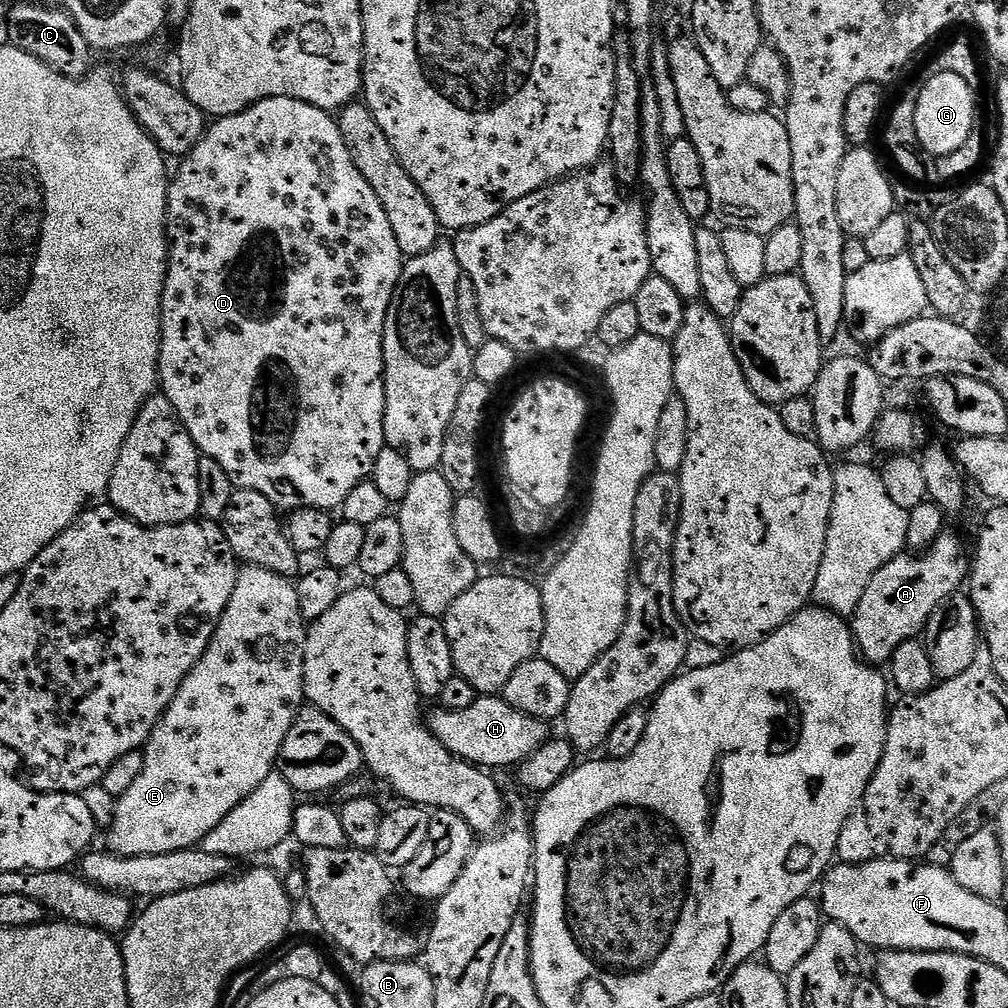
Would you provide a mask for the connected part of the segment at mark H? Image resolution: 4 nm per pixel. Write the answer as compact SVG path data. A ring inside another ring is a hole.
M477 695L474 703L466 710L450 710L439 706L433 707L432 713L427 713L428 729L450 750L450 754L474 764L485 770L506 768L510 764L518 766L521 761L541 748L550 738L549 725L545 721L534 718L530 714L522 714L522 710L514 710L499 695Z

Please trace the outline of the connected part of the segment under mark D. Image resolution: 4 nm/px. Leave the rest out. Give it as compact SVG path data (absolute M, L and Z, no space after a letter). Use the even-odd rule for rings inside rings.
M266 98L246 110L233 116L222 116L213 119L207 125L203 138L196 143L194 150L179 161L180 169L175 169L168 185L168 273L162 294L160 307L160 388L162 395L174 406L182 426L196 443L201 457L208 457L218 462L226 470L227 477L235 489L258 490L278 510L291 514L298 508L322 508L325 510L339 509L346 502L346 494L354 490L364 480L371 477L374 462L378 462L378 454L385 448L384 442L384 411L386 410L386 390L384 389L384 327L386 314L390 310L390 302L396 293L400 275L406 263L402 250L398 250L398 238L394 238L394 229L390 227L390 218L386 218L386 210L382 210L382 202L378 202L378 194L370 187L370 182L362 178L358 166L350 158L350 150L346 150L346 142L342 138L337 117L318 106L310 106L294 98Z

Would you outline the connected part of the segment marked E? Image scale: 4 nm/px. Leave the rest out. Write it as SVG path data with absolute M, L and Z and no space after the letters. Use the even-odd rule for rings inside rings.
M251 566L241 567L236 574L234 594L230 594L230 602L226 610L216 621L202 658L190 670L178 694L174 694L170 706L154 726L148 743L142 749L144 765L141 766L140 773L129 782L128 789L121 794L120 801L112 812L112 825L108 828L107 851L115 852L118 856L149 856L150 854L170 854L203 845L206 834L210 834L210 830L214 830L214 826L218 826L218 822L222 822L222 818L226 818L226 814L230 814L230 810L234 810L238 802L254 794L258 782L262 782L277 767L282 742L286 742L286 734L290 734L290 726L296 720L296 715L300 713L301 708L305 707L304 651L307 637L306 621L302 618L302 610L298 610L298 590L295 583L289 577L279 576L270 570Z

